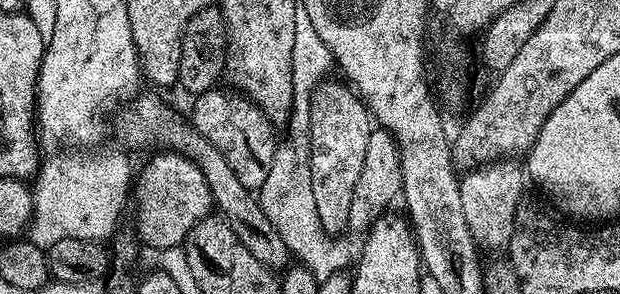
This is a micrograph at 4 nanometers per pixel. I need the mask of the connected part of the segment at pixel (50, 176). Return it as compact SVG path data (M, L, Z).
M93 152L77 153L81 154L55 155L46 166L44 163L40 167L32 183L33 219L27 227L27 238L32 245L48 248L51 244L59 244L59 240L87 240L104 243L112 239L118 229L116 228L117 221L121 218L125 197L128 194L130 197L131 183L135 178L135 170L129 167L128 156L125 154L89 154Z

